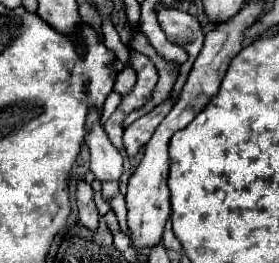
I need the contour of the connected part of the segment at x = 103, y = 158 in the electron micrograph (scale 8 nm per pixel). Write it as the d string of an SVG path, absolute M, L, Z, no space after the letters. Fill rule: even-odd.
M89 109L85 129L89 131L85 135L85 143L91 153L91 165L95 179L99 181L117 181L123 169L123 157L121 153L111 145L107 133L101 127L97 109Z

